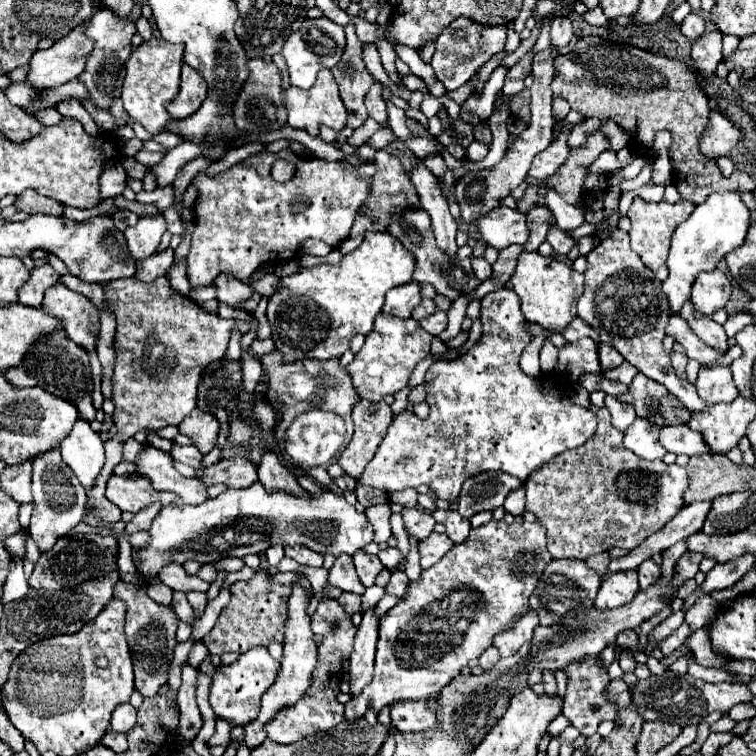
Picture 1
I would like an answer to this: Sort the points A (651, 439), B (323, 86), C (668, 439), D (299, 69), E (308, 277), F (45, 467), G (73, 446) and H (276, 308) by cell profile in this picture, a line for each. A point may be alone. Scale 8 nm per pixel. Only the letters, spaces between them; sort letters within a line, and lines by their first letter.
A
B
C
D
E H
F
G

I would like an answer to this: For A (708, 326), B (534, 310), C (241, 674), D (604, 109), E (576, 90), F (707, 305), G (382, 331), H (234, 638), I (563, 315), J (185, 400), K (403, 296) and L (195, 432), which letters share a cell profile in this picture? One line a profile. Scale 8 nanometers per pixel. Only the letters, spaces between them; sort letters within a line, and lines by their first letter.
A
B I
C
D E
F
G
H
J
K
L

